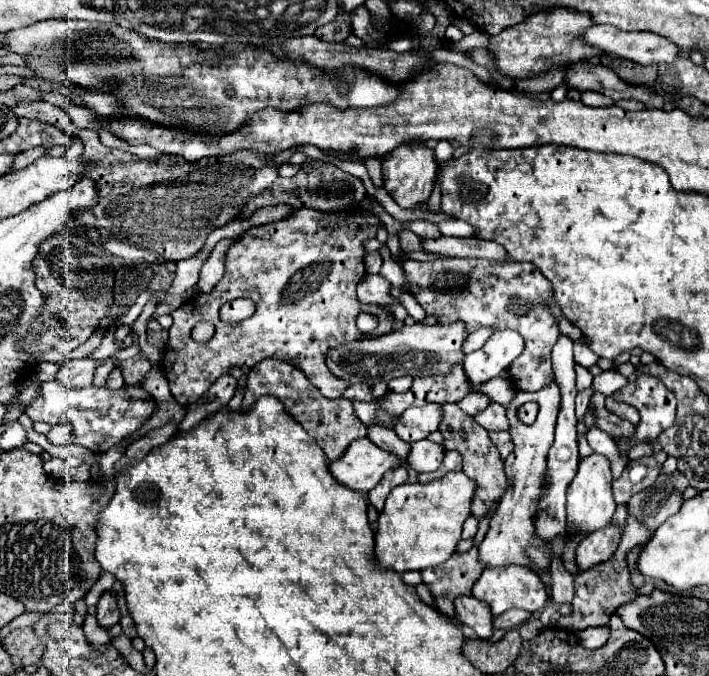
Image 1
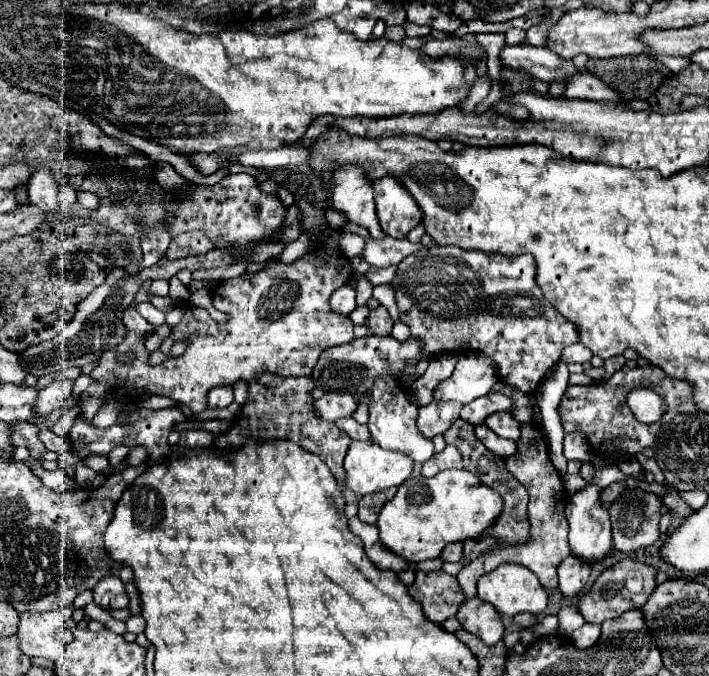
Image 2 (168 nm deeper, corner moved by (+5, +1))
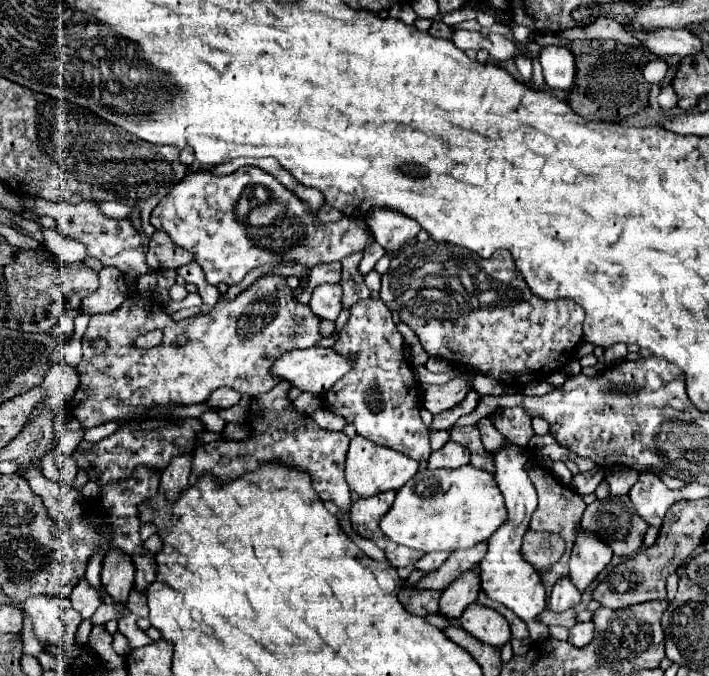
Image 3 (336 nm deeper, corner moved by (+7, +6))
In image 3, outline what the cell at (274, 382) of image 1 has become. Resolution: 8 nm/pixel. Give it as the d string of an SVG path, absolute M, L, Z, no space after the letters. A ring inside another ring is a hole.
M276 384L270 392L252 398L250 418L252 434L246 440L230 442L230 440L216 440L210 444L198 444L194 450L190 484L194 484L200 476L212 474L220 484L236 480L248 472L260 468L260 464L278 462L290 468L298 468L306 472L312 480L314 492L322 500L334 500L338 508L350 508L350 488L344 478L344 462L348 452L348 436L342 432L328 432L328 430L304 430L306 424L312 424L308 416L296 412L292 402L288 400L290 384Z

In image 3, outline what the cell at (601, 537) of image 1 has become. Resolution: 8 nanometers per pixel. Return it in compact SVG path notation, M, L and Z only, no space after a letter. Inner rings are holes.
M566 578L566 580L560 580L554 586L554 590L550 594L548 610L552 610L552 612L564 612L564 610L576 606L578 602L580 602L580 592L578 592L578 588L574 588L570 584L570 578Z

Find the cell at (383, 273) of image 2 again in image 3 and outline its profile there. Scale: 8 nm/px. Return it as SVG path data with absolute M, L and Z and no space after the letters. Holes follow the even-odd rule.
M370 272L366 278L364 278L368 290L370 290L370 298L378 298L380 296L380 274L378 272Z

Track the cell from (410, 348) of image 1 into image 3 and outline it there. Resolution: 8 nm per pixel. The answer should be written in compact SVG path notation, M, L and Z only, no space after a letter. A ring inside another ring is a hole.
M306 348L282 354L270 368L272 378L280 378L302 392L326 394L350 370L350 360L338 356L332 348Z

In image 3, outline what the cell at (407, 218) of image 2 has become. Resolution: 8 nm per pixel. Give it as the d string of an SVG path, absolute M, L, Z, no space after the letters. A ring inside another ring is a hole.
M382 208L368 212L366 224L370 226L374 240L386 252L392 252L392 254L396 254L406 242L416 238L416 234L422 230L416 224L416 220L410 220L408 216L402 216L400 212L386 212Z

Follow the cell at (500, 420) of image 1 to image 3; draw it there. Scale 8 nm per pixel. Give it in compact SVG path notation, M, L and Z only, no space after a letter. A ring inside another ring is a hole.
M502 408L496 412L496 416L490 416L496 430L502 432L504 436L510 436L510 440L514 440L514 444L518 446L526 446L528 440L534 436L532 430L532 418L530 414L522 412L522 408Z

